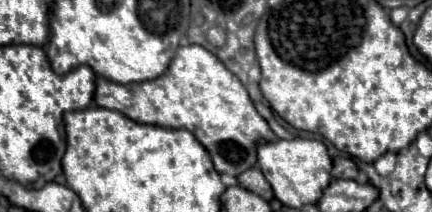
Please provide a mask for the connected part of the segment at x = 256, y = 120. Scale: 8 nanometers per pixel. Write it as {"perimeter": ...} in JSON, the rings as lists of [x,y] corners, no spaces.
{"perimeter":[[[199,44],[179,46],[167,72],[145,82],[117,84],[97,76],[95,102],[117,110],[141,124],[189,130],[213,156],[217,172],[239,176],[257,162],[257,144],[275,142],[277,136],[257,114],[247,90],[223,62]]]}

